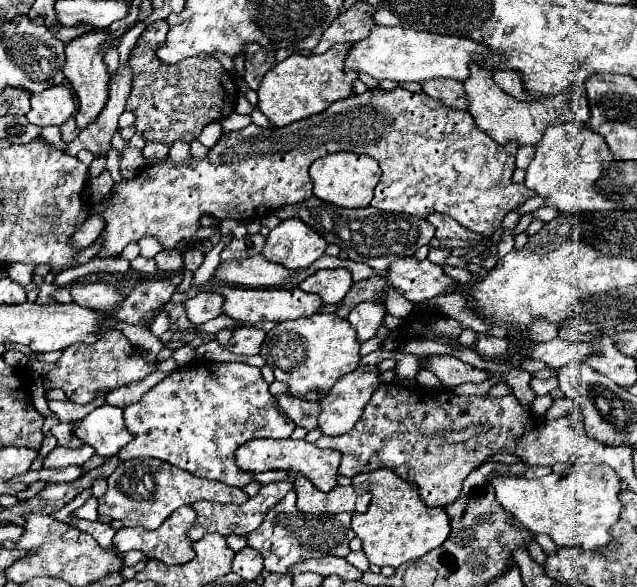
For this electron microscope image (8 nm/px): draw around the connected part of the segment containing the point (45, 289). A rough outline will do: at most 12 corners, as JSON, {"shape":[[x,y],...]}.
{"shape":[[33,276],[39,288],[37,304],[45,305],[55,302],[52,294],[57,288],[45,283],[43,277]]}

